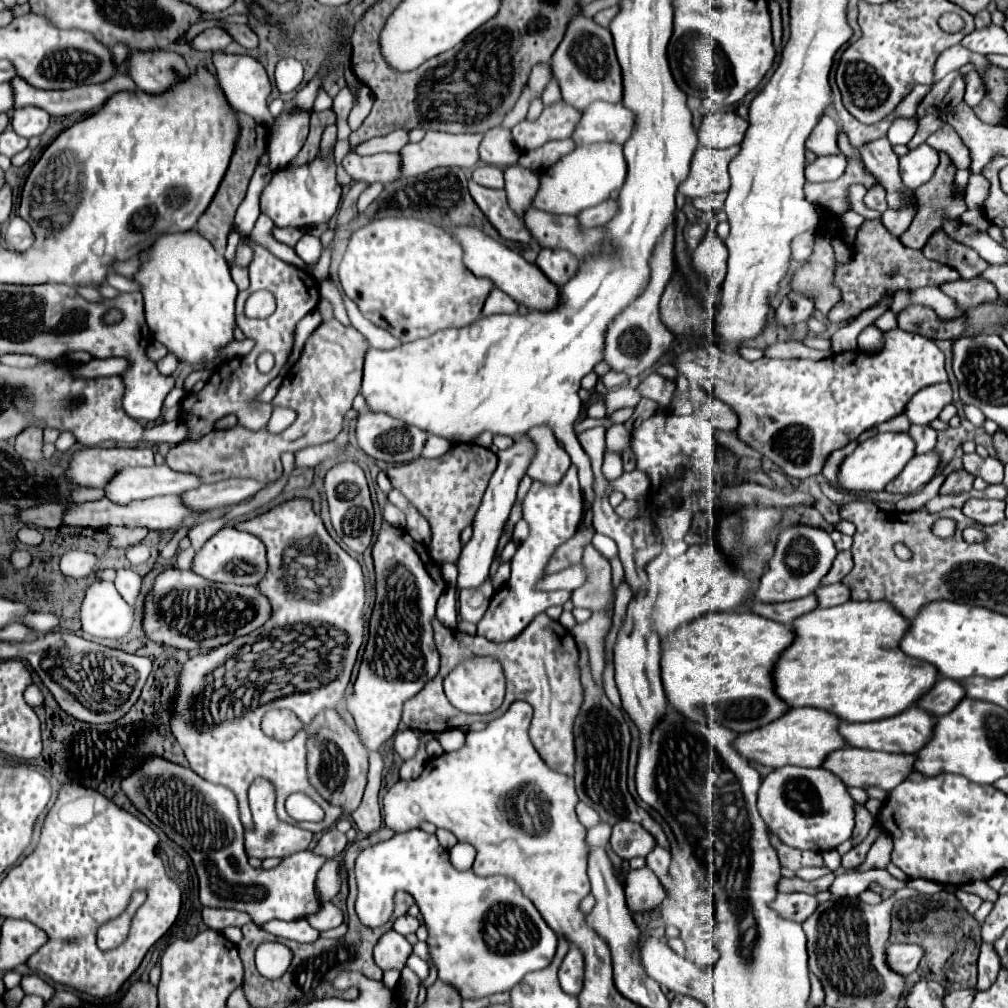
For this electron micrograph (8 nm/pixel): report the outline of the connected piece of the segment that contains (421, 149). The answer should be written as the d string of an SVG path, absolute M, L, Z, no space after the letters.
M427 132L417 144L407 144L401 150L403 178L425 174L443 166L473 168L479 164L479 142L483 134L447 134Z

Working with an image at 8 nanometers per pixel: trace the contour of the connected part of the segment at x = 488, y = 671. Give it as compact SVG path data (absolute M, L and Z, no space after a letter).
M475 656L467 658L465 662L459 662L455 670L447 674L443 680L445 696L449 702L459 708L461 712L471 712L471 714L487 714L497 710L505 698L505 674L501 664L489 656Z

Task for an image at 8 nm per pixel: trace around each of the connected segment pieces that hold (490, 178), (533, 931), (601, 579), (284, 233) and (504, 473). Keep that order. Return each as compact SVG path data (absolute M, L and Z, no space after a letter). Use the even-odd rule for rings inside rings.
M481 164L473 170L473 180L485 188L503 188L503 170L497 166L489 166L489 164Z
M411 830L363 850L355 864L355 876L359 886L355 908L361 922L367 926L385 924L389 920L393 912L393 894L397 890L405 890L411 896L415 896L425 928L429 932L429 960L437 968L439 980L453 986L463 1000L485 998L495 992L511 990L523 980L527 972L547 968L555 956L557 934L547 926L533 902L527 896L523 896L521 888L513 880L503 876L481 878L475 876L473 870L457 872L449 862L447 850L439 844L437 836L433 834L427 834L423 830Z
M587 544L581 564L587 572L587 578L577 590L573 590L573 604L577 608L587 608L589 612L607 612L613 604L609 560L595 550L593 544Z
M275 228L275 238L287 246L295 246L297 240L303 236L301 228Z
M527 434L519 436L509 450L497 452L499 466L497 466L495 474L491 476L487 492L483 496L483 502L481 502L477 514L475 514L473 536L463 546L461 556L455 564L457 570L459 570L459 578L457 578L459 588L477 588L485 582L485 578L489 574L489 566L491 566L495 550L497 550L497 544L499 544L499 538L501 538L501 532L503 532L503 526L505 526L505 522L509 518L509 512L513 508L517 486L519 486L521 478L527 474L527 462L531 462L531 454L535 454L535 446L531 446L531 438L527 438Z

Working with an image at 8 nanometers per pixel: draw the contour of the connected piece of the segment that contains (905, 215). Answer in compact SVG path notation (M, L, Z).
M913 206L911 208L901 208L901 210L887 210L883 216L881 216L881 222L883 226L893 234L893 236L901 236L909 224L913 220Z

